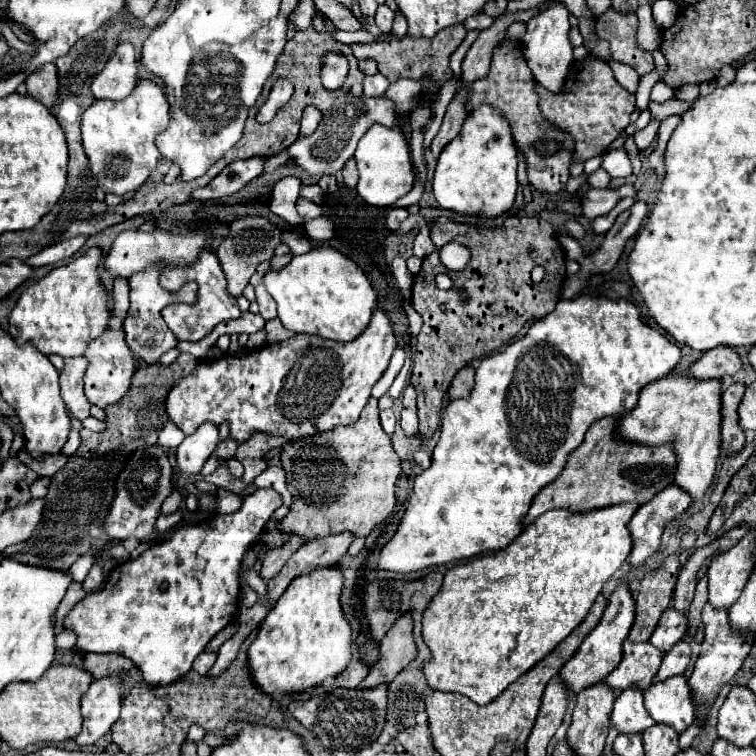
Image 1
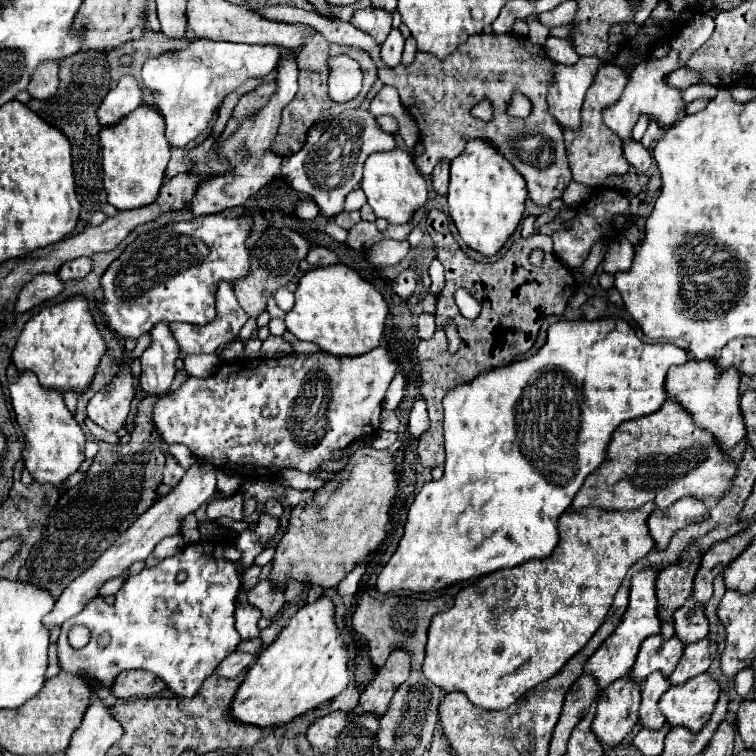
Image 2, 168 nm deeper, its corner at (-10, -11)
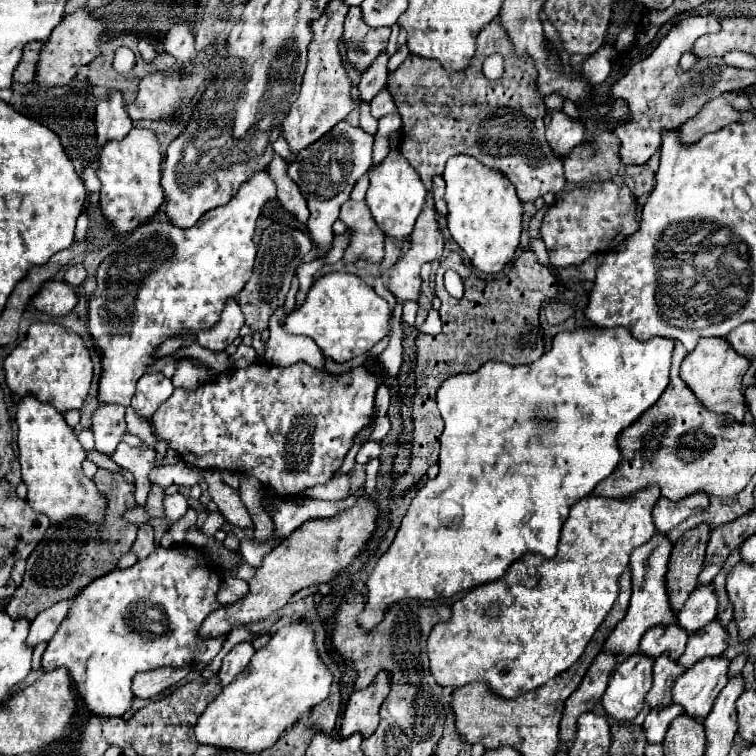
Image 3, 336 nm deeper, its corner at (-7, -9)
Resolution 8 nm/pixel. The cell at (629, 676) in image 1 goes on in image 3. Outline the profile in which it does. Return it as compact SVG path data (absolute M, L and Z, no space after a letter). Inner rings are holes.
M668 624L668 626L652 626L640 642L640 652L658 658L664 652L670 652L670 658L680 658L688 642L688 632L680 628L678 624Z

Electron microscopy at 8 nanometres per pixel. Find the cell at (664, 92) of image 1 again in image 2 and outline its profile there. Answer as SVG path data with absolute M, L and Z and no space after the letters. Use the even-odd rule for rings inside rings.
M693 84L693 86L689 86L689 88L685 88L681 92L681 100L685 104L689 104L689 102L693 102L697 98L709 98L711 100L713 96L715 96L715 90L711 86L705 86L705 84Z

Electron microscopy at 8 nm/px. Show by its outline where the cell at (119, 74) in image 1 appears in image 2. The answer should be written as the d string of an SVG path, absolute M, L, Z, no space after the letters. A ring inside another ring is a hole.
M127 74L119 80L119 84L115 88L109 90L109 94L105 96L105 100L101 102L97 116L101 126L109 126L119 122L123 116L127 116L129 112L133 112L143 100L143 90L139 86L139 82L135 80L135 76Z

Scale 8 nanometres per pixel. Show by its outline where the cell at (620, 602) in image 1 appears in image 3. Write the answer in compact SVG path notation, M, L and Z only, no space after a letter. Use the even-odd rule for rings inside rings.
M654 534L646 544L638 546L630 554L630 570L632 570L632 598L628 612L622 622L616 624L612 634L608 636L604 650L614 652L620 658L632 656L638 650L640 638L644 632L656 624L672 624L676 620L676 614L670 606L668 600L668 590L666 590L666 572L668 572L668 560L672 552L672 542L666 534Z

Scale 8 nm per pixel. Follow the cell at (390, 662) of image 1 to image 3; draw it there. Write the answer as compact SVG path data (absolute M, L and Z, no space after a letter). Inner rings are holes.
M380 672L366 690L356 690L346 702L344 718L340 724L340 738L362 734L368 738L378 726L378 710L390 692L388 672Z

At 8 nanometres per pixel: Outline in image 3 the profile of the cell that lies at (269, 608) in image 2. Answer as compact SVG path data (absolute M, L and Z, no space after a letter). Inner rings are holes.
M224 578L222 584L220 584L220 590L218 590L218 596L216 600L220 604L234 604L238 600L242 600L248 592L248 584L244 580L238 580L238 578Z

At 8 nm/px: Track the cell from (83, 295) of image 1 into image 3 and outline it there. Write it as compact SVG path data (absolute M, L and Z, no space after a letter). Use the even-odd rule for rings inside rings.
M32 324L22 340L4 360L6 384L16 398L34 396L52 404L60 414L80 410L92 382L92 360L82 338L58 324Z

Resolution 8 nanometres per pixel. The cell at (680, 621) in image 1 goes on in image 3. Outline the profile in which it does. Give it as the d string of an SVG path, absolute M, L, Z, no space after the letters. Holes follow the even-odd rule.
M698 584L686 600L684 608L678 612L678 624L692 634L712 622L716 618L716 610L718 598L714 592L714 584Z

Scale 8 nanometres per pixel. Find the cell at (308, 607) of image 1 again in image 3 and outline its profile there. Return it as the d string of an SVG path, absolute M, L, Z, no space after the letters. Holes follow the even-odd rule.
M292 622L284 628L280 628L264 648L260 648L246 670L242 670L228 686L222 688L222 692L208 704L204 714L196 722L196 740L214 748L222 750L234 750L244 754L258 754L262 750L268 750L276 744L280 734L290 728L300 714L312 710L316 704L328 698L332 686L332 672L322 664L316 646L314 646L314 634L310 630L308 622Z

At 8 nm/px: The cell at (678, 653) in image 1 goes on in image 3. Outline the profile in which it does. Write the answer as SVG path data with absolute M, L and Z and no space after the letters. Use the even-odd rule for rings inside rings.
M712 620L708 626L704 626L704 630L690 634L686 652L678 658L678 662L686 668L692 668L704 656L722 656L726 646L728 646L728 630L720 622Z

